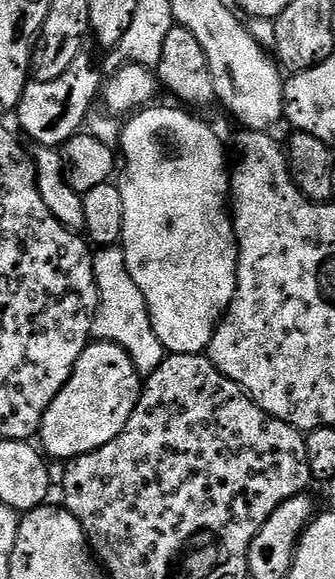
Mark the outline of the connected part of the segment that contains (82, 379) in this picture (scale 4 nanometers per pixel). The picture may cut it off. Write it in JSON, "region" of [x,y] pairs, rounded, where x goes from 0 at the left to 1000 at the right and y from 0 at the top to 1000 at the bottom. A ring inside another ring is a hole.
{"region":[[[269,589],[236,615],[236,622],[224,622],[224,636],[200,663],[188,663],[176,684],[152,691],[152,705],[140,705],[128,718],[116,744],[119,775],[149,793],[215,794],[307,774],[307,767],[331,767],[331,760],[343,760],[343,753],[355,753],[355,746],[379,739],[379,725],[391,725],[391,712],[403,712],[403,698],[421,682],[424,665],[424,648],[412,646],[403,629],[379,615],[379,608],[367,608],[367,601],[328,591]]]}

